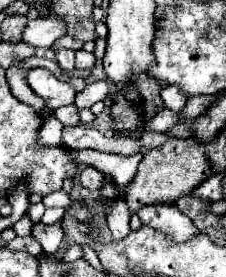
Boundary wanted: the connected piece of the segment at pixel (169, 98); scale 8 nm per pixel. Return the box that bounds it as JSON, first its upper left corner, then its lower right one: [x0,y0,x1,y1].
[160,85,186,113]

